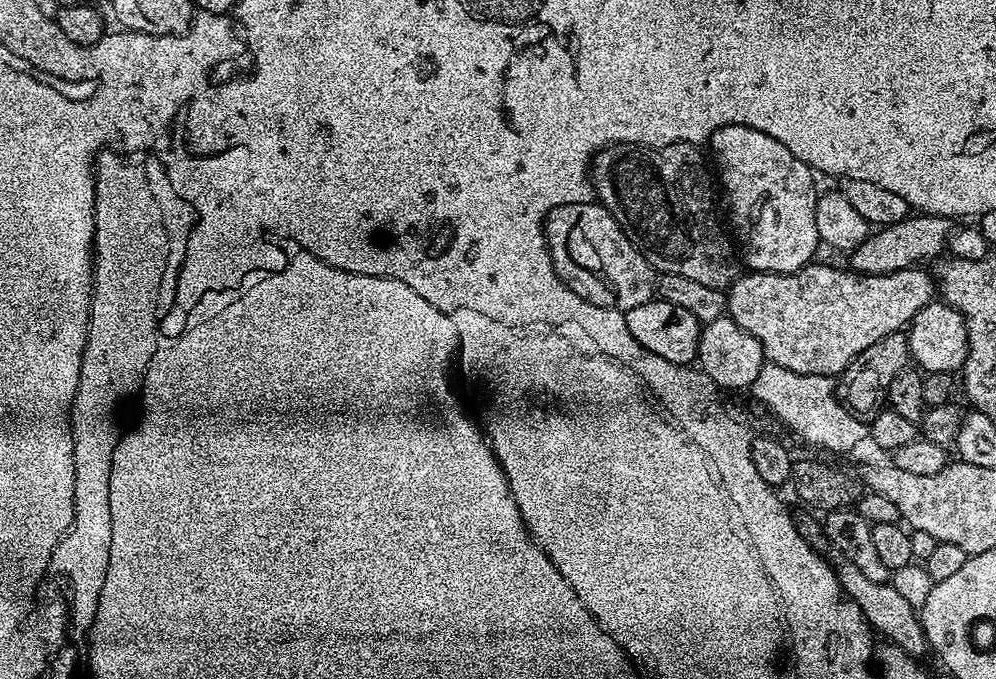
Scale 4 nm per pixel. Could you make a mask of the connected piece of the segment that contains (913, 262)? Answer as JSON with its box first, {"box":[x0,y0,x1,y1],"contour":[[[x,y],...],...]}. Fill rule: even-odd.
{"box":[850,214,954,276],"contour":[[[909,214],[902,222],[889,228],[873,231],[850,254],[851,271],[865,276],[890,274],[903,268],[919,265],[920,260],[935,261],[948,247],[948,238],[954,231],[954,224],[947,216],[929,216],[927,214]]]}

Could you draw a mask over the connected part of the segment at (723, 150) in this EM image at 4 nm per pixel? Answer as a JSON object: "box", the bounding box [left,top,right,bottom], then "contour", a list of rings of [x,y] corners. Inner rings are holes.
{"box":[710,126,821,272],"contour":[[[722,126],[714,130],[710,141],[712,156],[716,159],[716,168],[720,171],[718,184],[724,187],[724,196],[728,199],[728,216],[736,227],[735,235],[740,235],[739,243],[748,244],[742,248],[742,260],[754,272],[796,272],[807,264],[813,263],[816,248],[821,247],[818,234],[818,221],[814,218],[816,209],[817,177],[809,168],[778,138],[770,138],[762,130],[754,130],[750,126]]]}

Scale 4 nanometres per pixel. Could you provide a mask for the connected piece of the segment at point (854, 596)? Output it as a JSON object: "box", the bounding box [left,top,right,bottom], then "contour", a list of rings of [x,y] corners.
{"box":[794,510,928,654],"contour":[[[800,510],[796,512],[794,519],[798,534],[807,542],[815,552],[824,554],[829,564],[832,565],[832,571],[835,572],[840,588],[848,599],[852,600],[858,606],[858,610],[868,621],[868,625],[875,633],[878,633],[885,641],[888,641],[906,654],[922,654],[928,652],[928,639],[924,633],[924,628],[920,625],[920,613],[917,605],[912,600],[902,598],[898,590],[889,581],[874,582],[867,579],[858,570],[857,566],[848,561],[836,548],[830,547],[827,536],[824,533],[824,525],[811,511]]]}

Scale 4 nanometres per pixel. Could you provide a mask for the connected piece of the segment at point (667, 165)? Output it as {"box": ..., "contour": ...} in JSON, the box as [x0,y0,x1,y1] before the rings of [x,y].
{"box":[590,144,742,290],"contour":[[[614,144],[596,153],[590,179],[595,199],[631,234],[632,241],[657,273],[681,275],[703,286],[727,290],[741,275],[742,264],[733,237],[724,233],[715,216],[714,180],[704,169],[700,151],[694,144],[661,148]]]}

